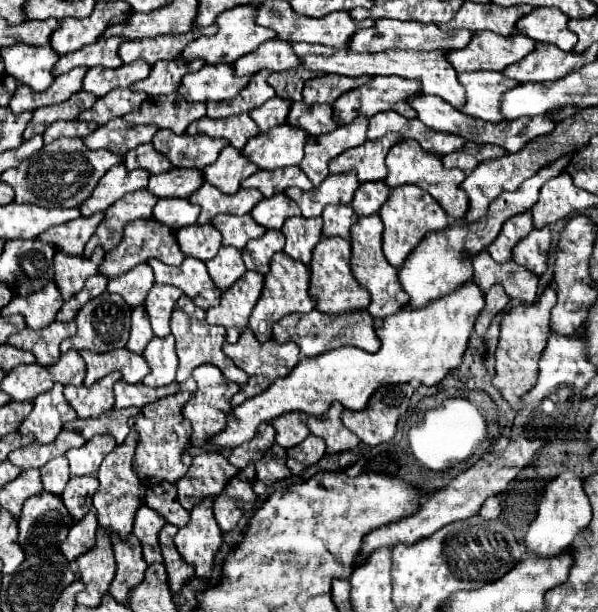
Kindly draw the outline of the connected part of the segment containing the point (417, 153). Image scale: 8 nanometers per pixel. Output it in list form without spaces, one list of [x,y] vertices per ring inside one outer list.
[[[411,139],[399,141],[399,145],[395,145],[387,155],[387,169],[389,169],[389,175],[387,175],[385,183],[391,189],[413,183],[413,185],[425,189],[429,195],[433,195],[449,217],[453,217],[453,219],[463,219],[465,217],[465,213],[469,209],[469,201],[465,199],[467,195],[461,189],[465,173],[461,169],[445,169],[443,163],[441,163],[441,157],[437,157],[429,151],[423,153],[423,147],[417,141],[411,141]]]

